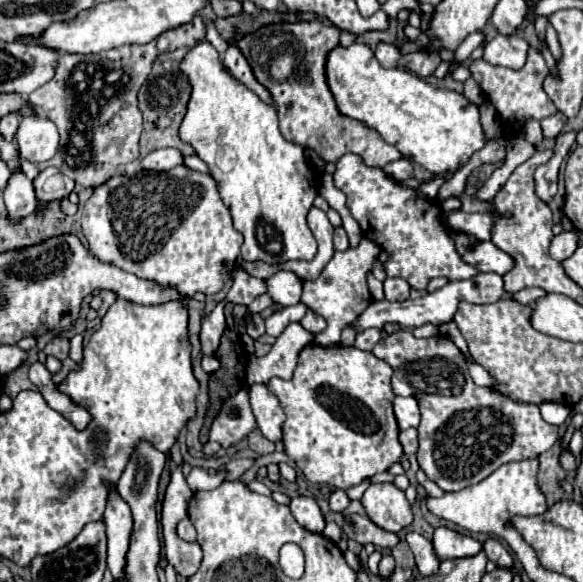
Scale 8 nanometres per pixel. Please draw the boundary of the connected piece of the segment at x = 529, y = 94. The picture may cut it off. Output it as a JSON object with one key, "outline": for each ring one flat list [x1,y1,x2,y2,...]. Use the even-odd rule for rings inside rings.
{"outline":[[530,48,528,52,528,64,522,68,522,70,510,70,510,68,496,68,496,66,490,66,486,60,478,58,478,60,472,60,470,64,470,70,472,70,472,76,474,80,478,82,478,86,482,88,484,96,496,106,500,118,502,118,502,124,506,126,506,130,510,132,516,132,520,130,520,126,528,120,528,118,534,118,534,120,542,120,546,116,552,116,556,114,556,106,554,102,548,98,548,94,544,94,544,88,542,88,542,82,544,78,548,76,548,68,546,68,546,62,542,58,542,54,538,54,536,50]]}

